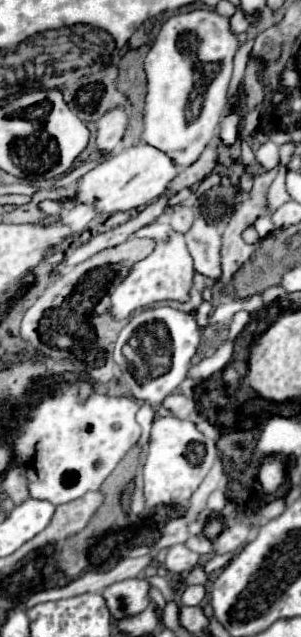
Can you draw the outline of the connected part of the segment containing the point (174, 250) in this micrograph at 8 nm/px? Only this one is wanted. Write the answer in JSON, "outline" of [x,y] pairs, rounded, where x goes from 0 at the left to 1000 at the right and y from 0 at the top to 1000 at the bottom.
{"outline":[[[512,349],[472,361],[492,361],[492,370],[505,377],[518,377],[518,389],[505,399],[492,399],[478,408],[452,411],[425,433],[385,449],[385,455],[365,465],[365,493],[379,502],[412,502],[425,499],[439,490],[485,484],[512,474],[538,474],[538,471],[585,471],[585,474],[618,474],[631,468],[631,452],[638,452],[638,440],[645,440],[645,414],[638,414],[638,402],[618,389],[611,370],[578,364],[565,355]]]}

